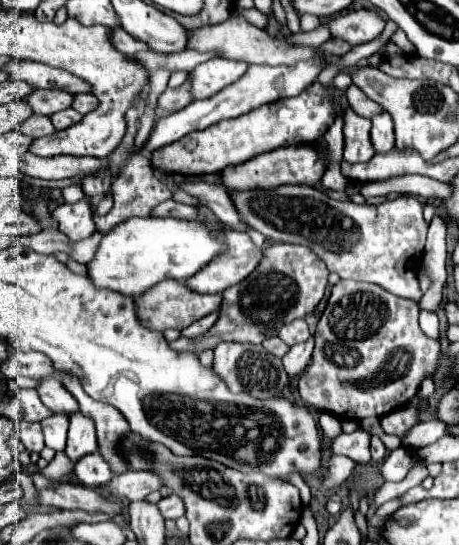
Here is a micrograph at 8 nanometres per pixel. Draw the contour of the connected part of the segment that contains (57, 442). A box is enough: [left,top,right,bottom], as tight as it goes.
[42,415,68,451]

